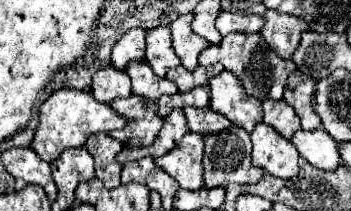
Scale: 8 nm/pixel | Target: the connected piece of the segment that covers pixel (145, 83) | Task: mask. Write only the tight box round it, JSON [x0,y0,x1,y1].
[126,62,160,100]

